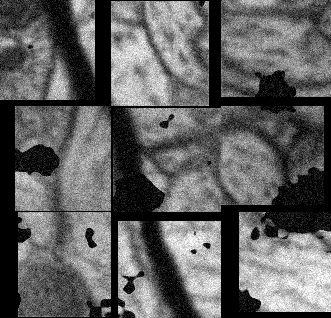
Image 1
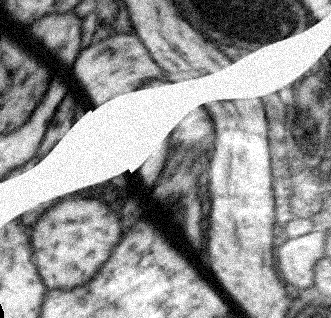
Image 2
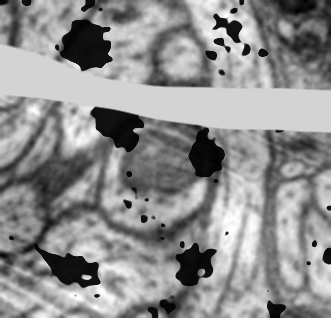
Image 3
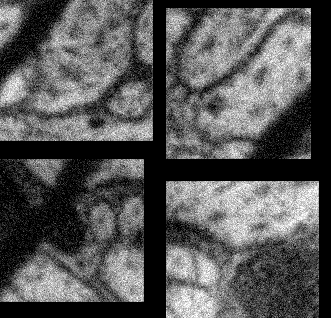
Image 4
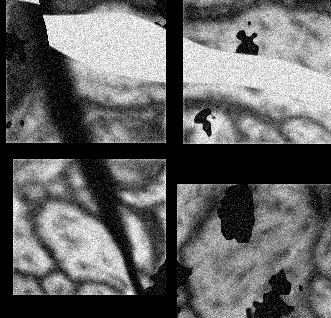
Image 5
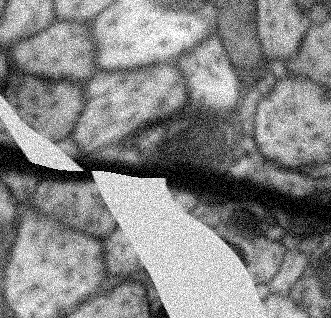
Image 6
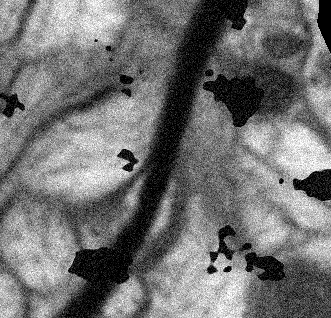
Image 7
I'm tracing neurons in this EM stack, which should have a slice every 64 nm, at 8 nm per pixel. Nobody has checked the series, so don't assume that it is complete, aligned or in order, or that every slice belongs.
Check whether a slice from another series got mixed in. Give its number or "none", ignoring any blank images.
6

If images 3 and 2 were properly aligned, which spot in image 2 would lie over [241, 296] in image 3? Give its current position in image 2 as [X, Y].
[254, 300]

